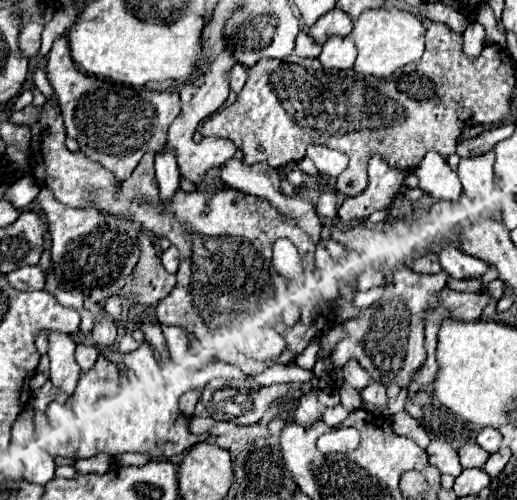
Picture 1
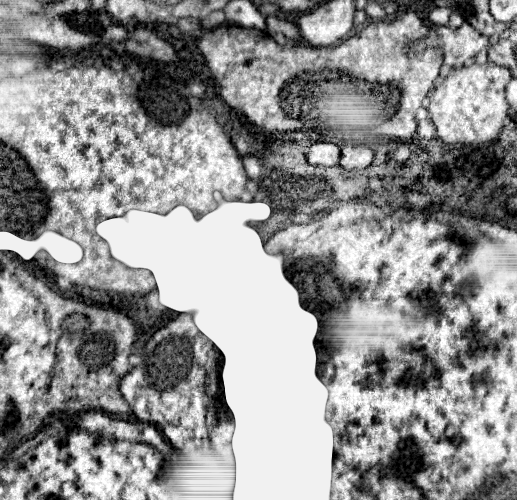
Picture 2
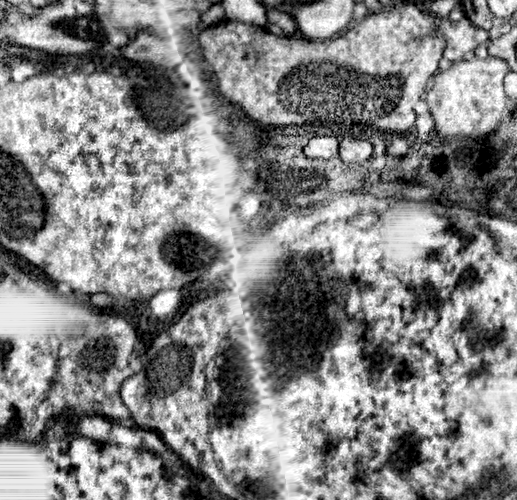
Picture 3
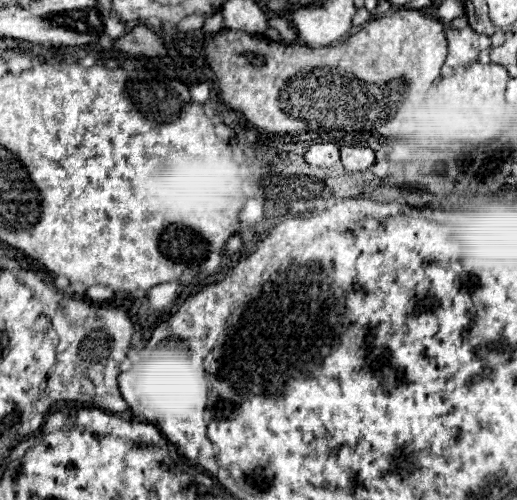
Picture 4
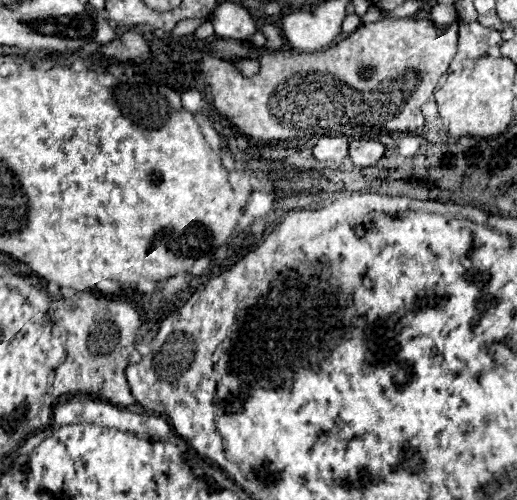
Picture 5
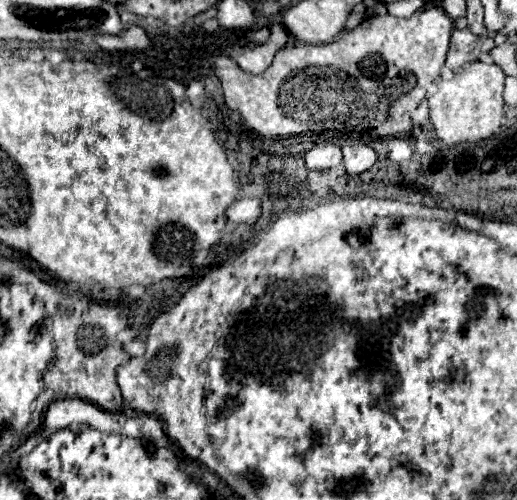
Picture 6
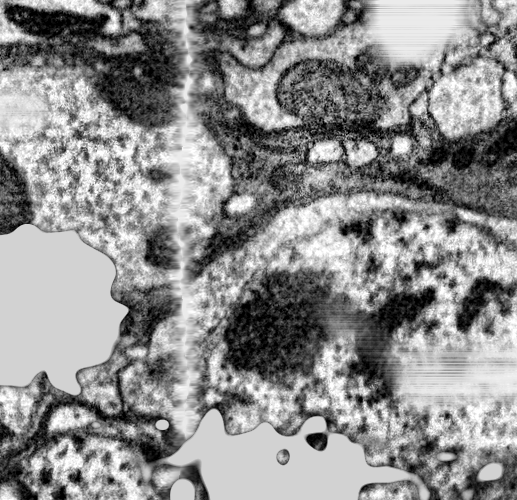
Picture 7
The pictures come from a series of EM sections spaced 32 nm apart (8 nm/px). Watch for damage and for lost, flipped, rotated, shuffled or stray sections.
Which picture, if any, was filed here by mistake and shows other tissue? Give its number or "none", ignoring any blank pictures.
1

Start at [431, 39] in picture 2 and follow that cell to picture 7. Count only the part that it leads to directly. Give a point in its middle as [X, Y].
[466, 42]

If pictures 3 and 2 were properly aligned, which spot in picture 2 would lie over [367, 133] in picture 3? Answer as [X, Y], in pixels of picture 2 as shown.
[368, 140]

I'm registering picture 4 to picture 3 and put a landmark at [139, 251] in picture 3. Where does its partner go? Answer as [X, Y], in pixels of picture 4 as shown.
[138, 244]

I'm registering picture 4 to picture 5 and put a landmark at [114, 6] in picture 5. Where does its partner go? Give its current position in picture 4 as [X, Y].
[123, 0]

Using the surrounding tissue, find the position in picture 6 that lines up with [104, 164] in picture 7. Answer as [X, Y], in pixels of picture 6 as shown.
[104, 158]

